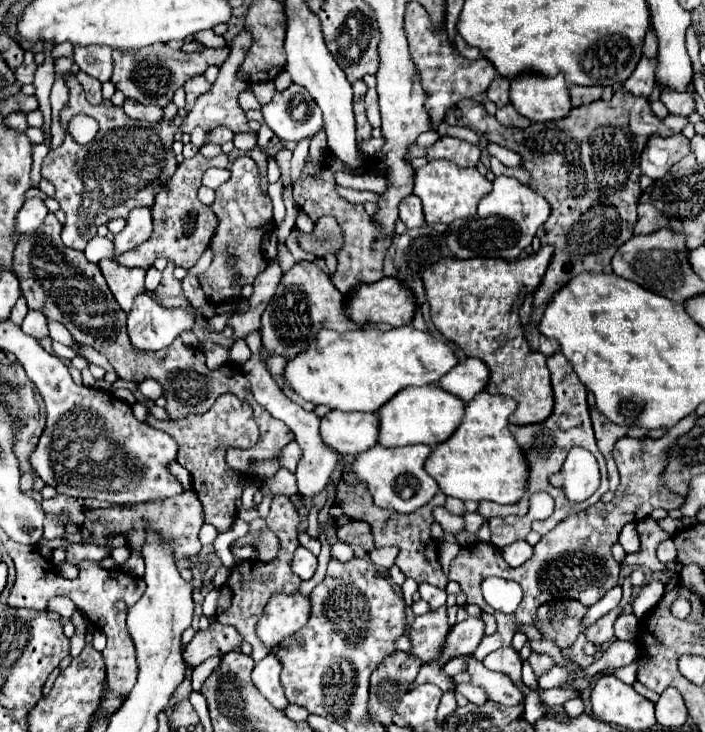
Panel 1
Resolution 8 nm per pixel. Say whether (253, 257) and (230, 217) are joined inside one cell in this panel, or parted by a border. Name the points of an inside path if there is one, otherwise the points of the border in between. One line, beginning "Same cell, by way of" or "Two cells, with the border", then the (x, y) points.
Same cell, by way of (242, 236)

